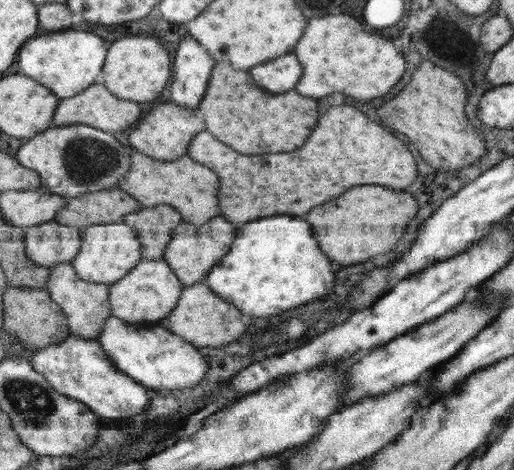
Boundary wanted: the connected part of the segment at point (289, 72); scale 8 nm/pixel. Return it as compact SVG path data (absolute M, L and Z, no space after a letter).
M284 55L284 57L268 61L266 65L252 69L250 73L258 85L262 85L274 93L286 93L296 85L296 81L300 81L302 67L300 67L300 63L296 65L294 55Z

